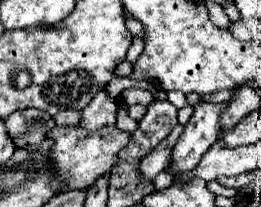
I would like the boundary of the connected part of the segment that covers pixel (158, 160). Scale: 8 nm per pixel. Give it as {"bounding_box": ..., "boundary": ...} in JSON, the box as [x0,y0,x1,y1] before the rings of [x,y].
{"bounding_box":[140,124,184,178],"boundary":[[[178,124],[174,126],[174,130],[170,132],[168,138],[164,138],[142,162],[140,162],[140,174],[144,178],[154,178],[160,170],[164,170],[168,166],[168,158],[172,158],[172,146],[174,142],[180,138],[180,134],[184,132],[184,126]]]}

